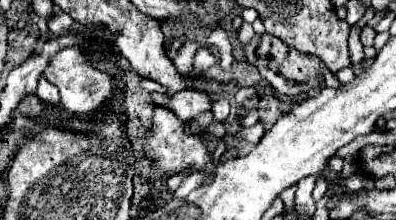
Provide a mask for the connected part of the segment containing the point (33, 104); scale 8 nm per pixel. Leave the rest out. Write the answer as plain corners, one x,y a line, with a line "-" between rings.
27,95
27,97
21,101
19,111
21,111
25,117
37,117
37,115
43,111
43,103
41,103
39,97
35,97
35,95

